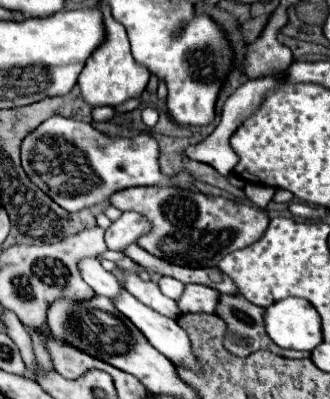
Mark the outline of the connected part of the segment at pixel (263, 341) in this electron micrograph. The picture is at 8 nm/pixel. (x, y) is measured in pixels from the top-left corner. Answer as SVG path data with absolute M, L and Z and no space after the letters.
M222 294L216 314L228 324L224 346L236 356L248 356L262 348L284 358L310 358L308 352L284 350L272 344L264 332L264 310L260 306L252 306L252 302L244 300L244 296Z

